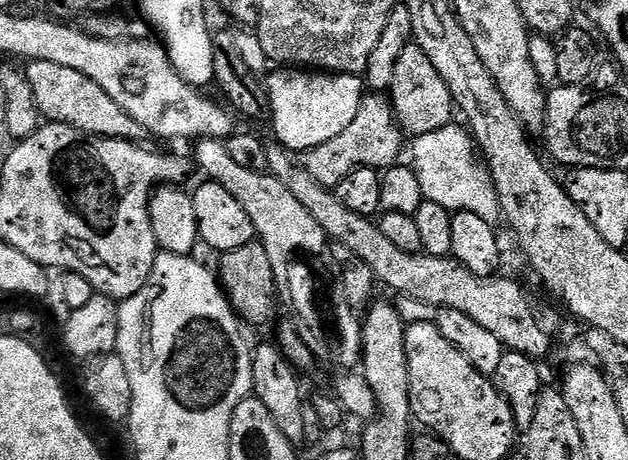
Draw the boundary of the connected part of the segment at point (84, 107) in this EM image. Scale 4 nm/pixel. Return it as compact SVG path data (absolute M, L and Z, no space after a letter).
M31 61L24 66L23 72L27 83L34 92L34 103L40 116L46 122L59 125L70 125L81 133L90 133L93 137L106 137L120 141L136 141L145 143L150 140L151 134L143 123L138 123L95 83L95 79L87 79L83 71L71 71L71 67L59 67L59 63L43 63Z

